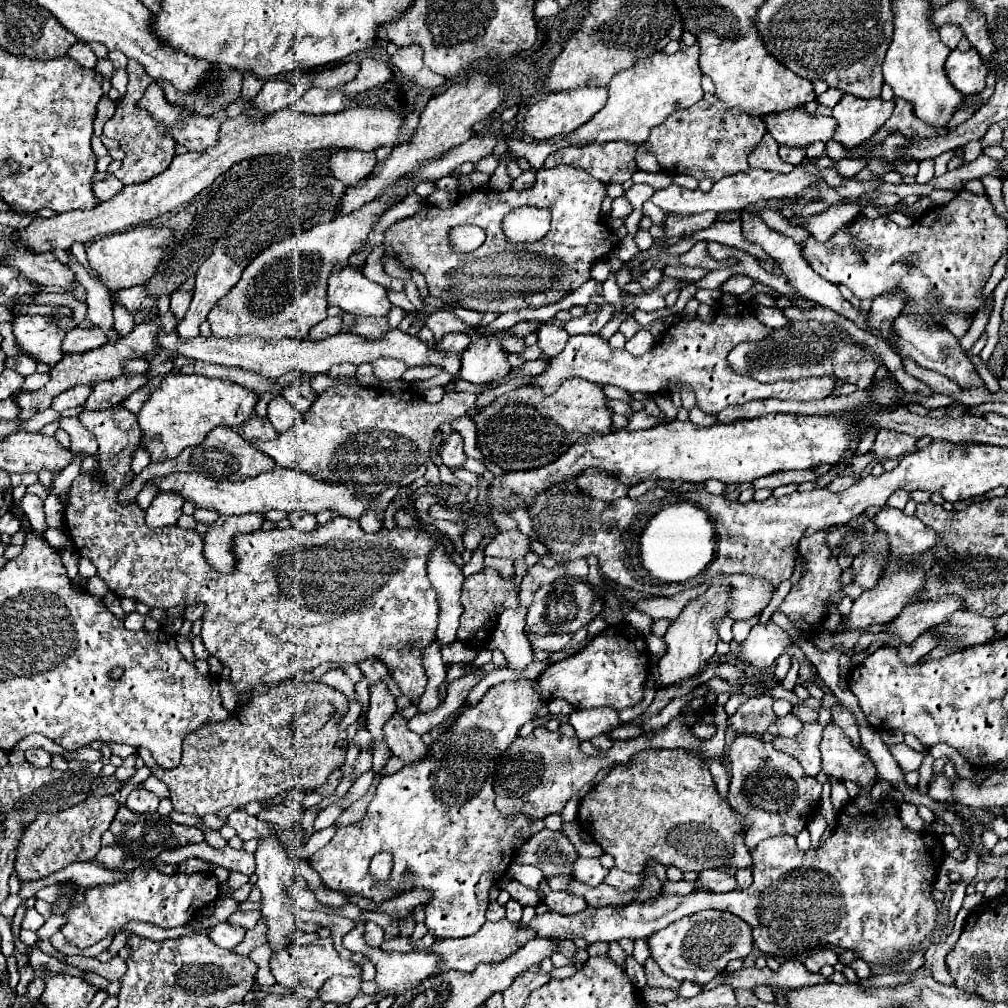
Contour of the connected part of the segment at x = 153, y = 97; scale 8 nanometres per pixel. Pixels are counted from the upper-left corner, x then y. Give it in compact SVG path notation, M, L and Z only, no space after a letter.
M155 83L145 89L139 107L145 109L157 123L161 123L171 139L175 139L189 151L203 153L207 147L215 145L221 117L203 117L189 113L181 105L175 107L175 103L167 101L163 89Z

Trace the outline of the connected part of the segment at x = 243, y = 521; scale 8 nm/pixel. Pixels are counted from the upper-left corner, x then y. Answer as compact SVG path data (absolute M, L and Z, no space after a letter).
M247 513L247 515L221 515L205 533L205 557L207 561L227 573L233 571L235 555L231 553L235 533L251 533L261 529L265 515Z

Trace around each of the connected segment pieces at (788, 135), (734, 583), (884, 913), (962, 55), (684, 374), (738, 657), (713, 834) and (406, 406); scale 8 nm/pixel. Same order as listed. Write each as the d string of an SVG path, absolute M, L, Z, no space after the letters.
M795 107L781 113L765 115L767 133L787 147L809 147L815 141L827 143L835 131L835 119L817 113L807 113L803 107Z
M729 575L731 579L731 619L751 619L771 601L775 587L753 575Z
M831 721L823 729L821 739L821 757L823 757L823 771L841 781L857 781L865 789L851 799L837 815L837 825L833 835L823 843L823 847L815 851L801 851L795 845L795 837L781 835L779 839L767 839L759 843L753 851L753 885L747 891L731 891L731 893L713 893L705 889L695 889L689 895L659 895L657 899L645 903L629 903L619 907L587 907L575 915L561 915L555 911L547 911L543 915L535 915L523 927L529 927L537 933L537 937L547 939L577 939L583 937L589 943L593 941L619 941L623 937L629 939L647 939L653 931L667 927L669 923L699 913L703 909L719 909L729 911L749 923L753 931L753 939L759 951L773 957L795 959L799 955L811 955L817 947L841 947L851 949L859 959L867 961L873 967L889 967L895 963L895 957L905 955L911 947L923 945L925 939L933 935L939 925L939 911L931 897L931 883L943 861L943 845L941 837L929 831L911 831L901 825L897 807L887 801L879 799L873 801L869 797L869 787L875 783L875 765L869 757L861 755L853 745L851 739L843 733L843 729Z
M965 37L947 57L945 71L947 71L947 77L953 83L953 87L957 91L961 91L963 95L981 93L985 89L985 79L989 73L987 65L983 63L983 59L975 51L975 47L971 47L971 43Z
M733 305L733 307L717 307L715 317L709 323L701 319L693 321L679 321L671 325L665 337L653 351L647 351L641 357L633 357L631 353L613 351L609 349L607 341L599 335L575 335L569 337L561 355L551 359L545 373L541 373L533 385L539 385L547 395L557 391L559 383L569 377L583 377L593 383L611 383L629 393L661 393L670 389L670 381L679 389L693 387L697 405L705 413L717 413L727 405L741 405L751 399L797 399L797 401L811 401L827 397L835 383L831 379L801 379L801 381L779 381L779 383L759 383L751 377L737 375L729 369L725 353L729 353L741 341L755 341L769 335L771 329L757 321L755 313L747 307Z
M757 623L749 637L741 643L741 653L733 653L729 651L725 655L725 661L733 663L733 661L743 661L743 663L751 663L759 669L767 669L775 663L775 659L779 655L785 653L785 647L791 645L793 641L789 639L789 635L775 623Z
M645 749L635 753L629 763L613 765L607 777L581 799L577 821L583 833L615 859L615 867L637 875L643 873L649 859L657 859L661 865L675 865L683 871L721 869L729 865L733 837L743 831L747 821L719 797L709 767L697 753L687 749Z
M351 363L335 365L327 375L335 379L337 385L317 397L309 413L299 417L299 427L293 425L273 441L255 441L255 447L281 467L307 471L319 475L319 479L341 481L367 493L405 487L423 477L427 461L431 461L431 443L439 427L463 417L477 399L473 393L449 391L439 403L431 405L411 389L397 395L385 395L381 389L361 387Z

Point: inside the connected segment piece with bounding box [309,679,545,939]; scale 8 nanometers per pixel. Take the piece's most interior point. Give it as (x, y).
(437, 816)

